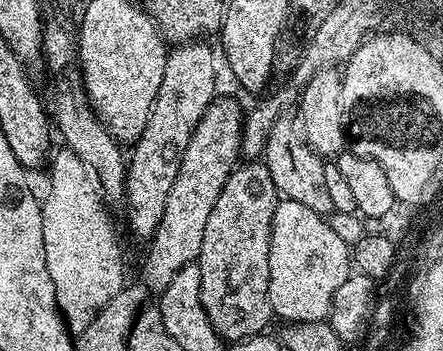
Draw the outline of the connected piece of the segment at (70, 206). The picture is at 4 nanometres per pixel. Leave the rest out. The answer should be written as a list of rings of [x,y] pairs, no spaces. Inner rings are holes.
[[[62,149],[52,156],[49,167],[49,192],[43,195],[41,216],[43,217],[43,249],[47,257],[47,273],[55,285],[57,307],[65,317],[65,326],[70,332],[80,333],[95,321],[99,309],[115,297],[126,286],[125,267],[121,264],[121,243],[117,240],[117,231],[113,228],[110,208],[103,198],[96,178],[89,166],[74,151]]]

